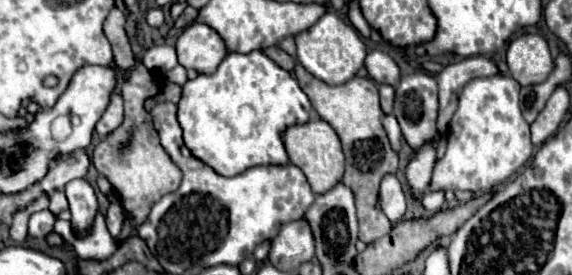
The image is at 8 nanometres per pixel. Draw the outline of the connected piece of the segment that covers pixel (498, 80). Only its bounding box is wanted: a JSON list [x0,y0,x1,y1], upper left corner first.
[429,74,532,192]

